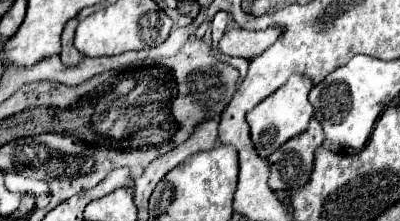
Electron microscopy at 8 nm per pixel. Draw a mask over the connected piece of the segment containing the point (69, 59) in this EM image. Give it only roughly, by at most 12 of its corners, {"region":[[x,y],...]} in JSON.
{"region":[[76,19],[68,21],[62,33],[60,59],[74,67],[84,57],[72,45]]}

